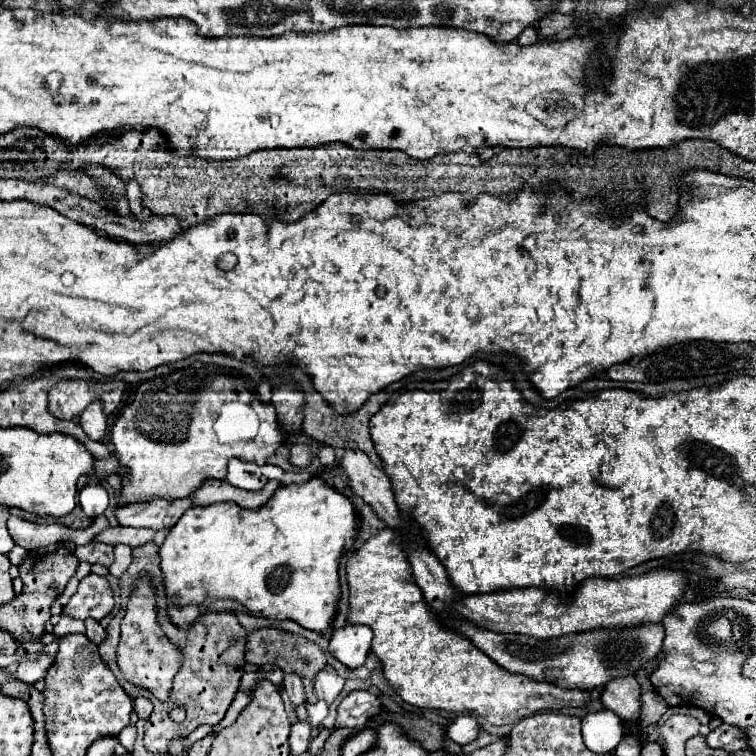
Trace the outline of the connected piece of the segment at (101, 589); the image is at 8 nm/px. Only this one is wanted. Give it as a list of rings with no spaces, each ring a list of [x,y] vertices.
[[[88,575],[80,581],[78,585],[78,591],[70,597],[70,603],[64,607],[64,613],[70,615],[72,619],[88,619],[92,617],[94,621],[102,621],[104,617],[108,617],[114,609],[114,595],[110,591],[110,585],[104,577],[100,575]]]

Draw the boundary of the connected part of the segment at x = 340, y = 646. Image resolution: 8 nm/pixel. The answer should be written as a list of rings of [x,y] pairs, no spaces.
[[[346,625],[336,629],[330,639],[330,653],[350,669],[360,667],[370,653],[372,633],[364,625]]]

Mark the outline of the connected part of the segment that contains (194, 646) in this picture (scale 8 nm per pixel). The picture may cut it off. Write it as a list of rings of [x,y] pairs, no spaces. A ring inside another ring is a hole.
[[[146,543],[142,547],[136,547],[134,549],[134,561],[130,565],[130,569],[126,571],[124,575],[124,581],[120,581],[122,585],[122,609],[118,611],[118,615],[110,621],[108,625],[108,637],[98,645],[98,653],[102,657],[102,661],[112,669],[112,673],[116,675],[118,683],[122,685],[122,689],[134,699],[134,697],[146,697],[146,689],[138,689],[136,685],[128,685],[128,681],[124,681],[122,677],[122,671],[118,669],[116,665],[116,647],[118,647],[118,639],[120,639],[120,621],[124,617],[124,609],[126,609],[126,597],[132,595],[134,587],[136,587],[136,581],[144,575],[148,575],[152,581],[154,581],[154,595],[156,595],[156,613],[158,613],[158,623],[162,627],[162,631],[166,633],[166,637],[182,651],[184,655],[184,661],[182,661],[182,667],[180,671],[174,675],[174,681],[172,681],[172,691],[170,691],[170,701],[158,701],[156,697],[146,697],[152,701],[154,705],[154,711],[152,711],[152,717],[148,719],[146,727],[144,727],[144,747],[150,751],[150,753],[168,753],[170,749],[170,741],[176,739],[176,737],[186,737],[190,735],[196,727],[200,725],[216,725],[218,721],[222,721],[222,717],[226,715],[226,709],[230,707],[236,691],[238,691],[238,685],[240,685],[240,679],[242,679],[242,667],[246,665],[244,661],[244,649],[246,649],[246,629],[242,627],[240,629],[240,623],[236,619],[234,613],[204,613],[196,619],[196,623],[184,631],[184,629],[178,629],[170,623],[168,619],[168,613],[166,613],[166,607],[168,607],[168,599],[166,599],[166,593],[164,593],[164,587],[162,587],[162,573],[160,573],[160,557],[158,557],[158,547],[154,543]],[[174,707],[184,707],[186,709],[186,719],[176,723],[176,721],[170,721],[170,709]]]

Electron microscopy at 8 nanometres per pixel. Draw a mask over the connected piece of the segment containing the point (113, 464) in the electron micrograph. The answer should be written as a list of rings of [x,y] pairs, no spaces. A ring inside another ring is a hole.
[[[114,454],[106,459],[94,461],[95,472],[100,481],[106,480],[109,474],[116,473],[118,467],[119,463]]]

